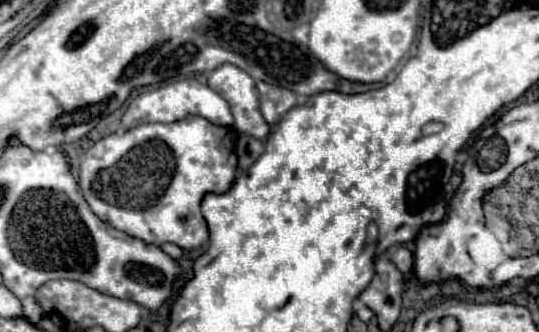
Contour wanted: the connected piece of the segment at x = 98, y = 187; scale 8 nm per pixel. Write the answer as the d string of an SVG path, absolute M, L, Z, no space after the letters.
M188 115L180 121L174 121L174 123L146 123L146 125L138 125L126 133L112 133L100 141L96 141L88 153L84 155L82 163L80 163L80 179L78 179L78 185L80 185L80 191L86 199L86 203L90 205L90 209L106 223L110 223L112 227L132 235L132 237L138 237L146 243L152 243L152 245L162 245L162 243L174 243L178 245L180 249L198 249L202 243L208 241L208 227L206 227L206 221L200 213L200 201L202 197L208 193L208 191L218 191L218 193L224 193L230 189L230 185L234 183L234 175L236 175L236 151L234 151L234 143L236 143L236 129L234 127L224 127L224 125L214 125L210 123L208 119L204 117L198 117L198 115Z

